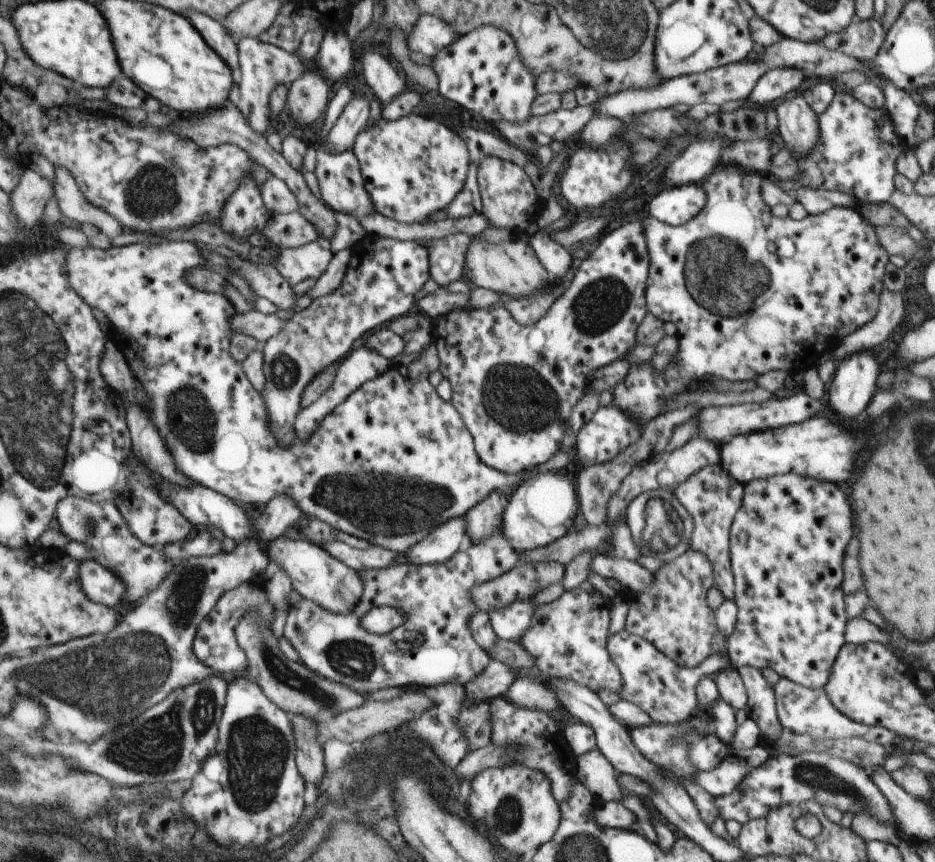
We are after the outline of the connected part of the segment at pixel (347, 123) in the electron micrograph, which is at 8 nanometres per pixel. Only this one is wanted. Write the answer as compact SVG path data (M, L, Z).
M352 98L323 145L327 153L337 155L352 151L358 133L367 125L369 103L362 98Z

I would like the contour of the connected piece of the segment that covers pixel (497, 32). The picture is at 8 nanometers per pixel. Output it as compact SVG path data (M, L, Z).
M484 25L468 34L458 36L447 48L440 49L436 56L432 57L430 66L437 74L438 91L443 96L452 102L457 102L458 106L462 106L470 112L473 109L476 114L480 114L484 120L492 124L496 124L498 121L526 122L527 118L531 116L532 102L537 95L536 76L525 67L514 39L499 27Z

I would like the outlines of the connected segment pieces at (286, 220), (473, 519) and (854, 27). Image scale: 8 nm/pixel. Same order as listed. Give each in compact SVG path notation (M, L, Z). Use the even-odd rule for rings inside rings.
M299 209L287 214L272 215L262 233L282 249L303 247L320 238L314 225L302 216Z
M491 492L488 498L473 506L465 514L466 532L474 545L488 540L492 535L503 534L503 512L507 498Z
M853 20L843 31L825 36L820 43L827 49L857 58L860 66L871 61L885 41L886 32L881 20Z

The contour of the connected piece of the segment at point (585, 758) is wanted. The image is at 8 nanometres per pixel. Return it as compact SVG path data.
M596 747L574 757L576 773L574 778L584 784L597 801L620 801L624 796L617 781L617 770Z

